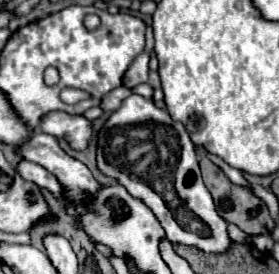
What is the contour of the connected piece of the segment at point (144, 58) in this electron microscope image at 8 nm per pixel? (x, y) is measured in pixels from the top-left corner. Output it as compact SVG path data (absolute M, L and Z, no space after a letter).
M142 52L142 54L138 54L136 56L136 60L132 62L132 66L128 68L128 72L124 74L124 86L128 86L128 88L134 88L134 86L138 86L138 84L142 84L142 82L146 82L146 78L148 78L149 73L149 61L150 61L150 53Z

